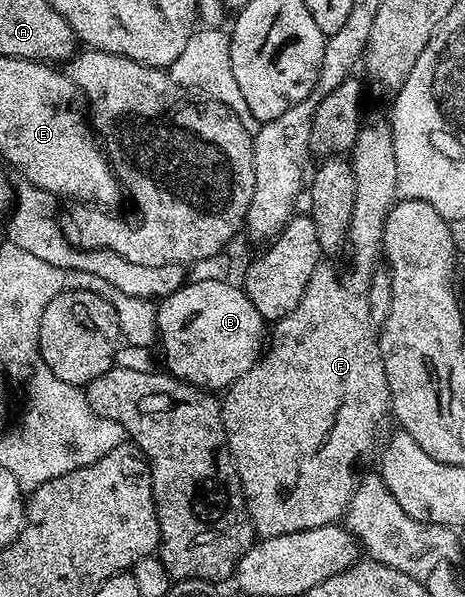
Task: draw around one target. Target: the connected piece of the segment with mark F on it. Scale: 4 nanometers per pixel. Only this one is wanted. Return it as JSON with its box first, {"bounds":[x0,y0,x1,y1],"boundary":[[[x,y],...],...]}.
{"bounds":[221,114,398,539],"boundary":[[[378,114],[365,115],[364,121],[359,125],[358,135],[354,141],[352,157],[349,164],[354,169],[354,183],[356,184],[356,200],[352,204],[352,220],[350,221],[350,233],[348,235],[349,245],[354,245],[354,255],[350,258],[350,263],[343,270],[337,270],[334,266],[319,265],[316,272],[312,272],[312,280],[308,280],[308,288],[304,288],[304,296],[288,316],[284,316],[280,321],[273,323],[272,337],[268,345],[263,349],[261,358],[240,380],[233,382],[225,391],[221,399],[222,423],[226,433],[226,443],[230,449],[230,454],[234,458],[234,467],[238,469],[240,484],[242,485],[242,495],[246,501],[246,507],[250,513],[250,519],[254,525],[254,533],[259,539],[279,538],[288,536],[292,532],[304,532],[312,528],[329,526],[337,523],[343,517],[350,503],[350,497],[354,495],[356,485],[356,473],[354,469],[358,466],[358,458],[362,458],[374,446],[374,433],[382,426],[385,418],[391,417],[390,408],[390,389],[388,388],[388,376],[384,372],[384,360],[378,347],[376,337],[376,327],[370,323],[370,313],[368,312],[368,288],[374,275],[376,267],[380,262],[380,247],[384,236],[384,224],[386,217],[395,201],[398,198],[398,173],[396,172],[396,148],[392,140],[389,121],[385,117],[381,118]]]}

